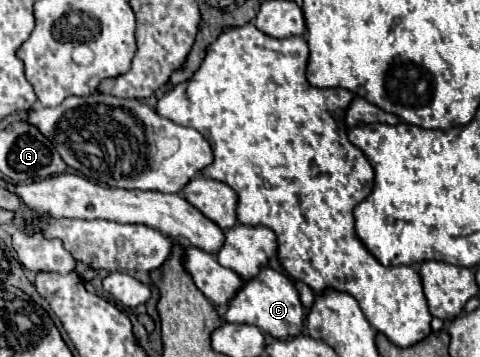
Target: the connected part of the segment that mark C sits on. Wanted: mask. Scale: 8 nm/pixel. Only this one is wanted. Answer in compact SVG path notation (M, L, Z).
M262 266L258 276L246 280L242 288L234 294L234 298L228 302L222 318L226 322L236 322L236 324L254 324L262 332L274 336L274 338L294 338L302 332L302 320L304 320L304 308L298 298L298 290L292 284L292 280L268 266Z

